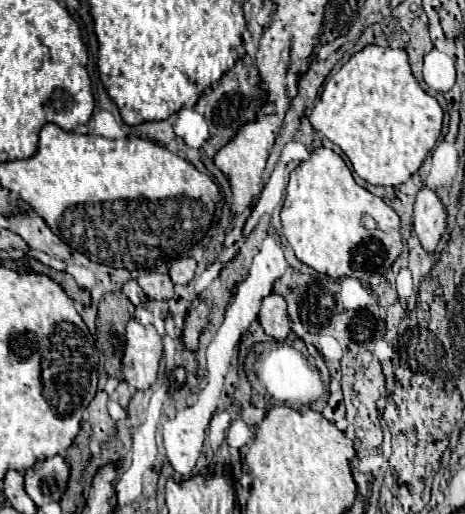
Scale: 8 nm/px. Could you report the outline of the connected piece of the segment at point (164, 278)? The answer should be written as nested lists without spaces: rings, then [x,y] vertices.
[[[141,273],[137,283],[147,293],[149,299],[171,299],[173,297],[173,281],[167,273]]]

